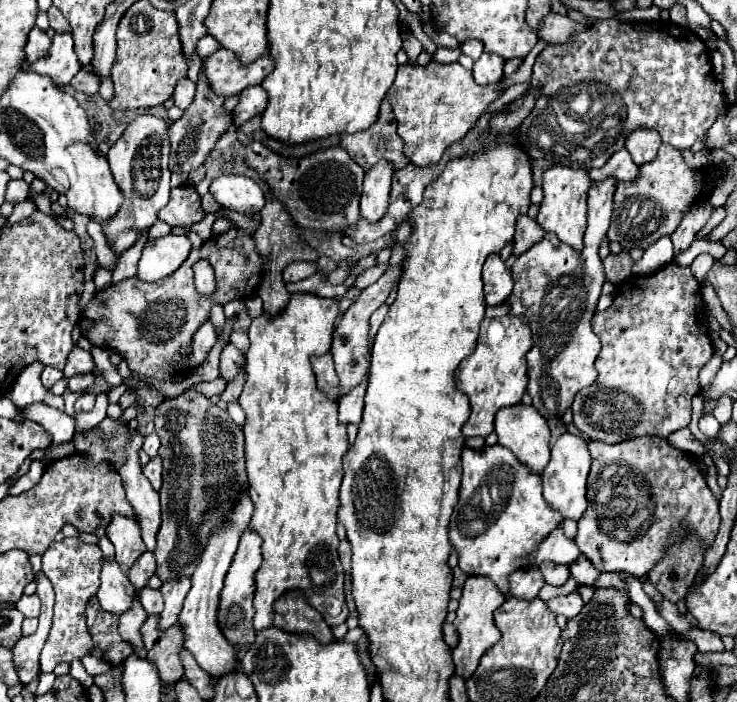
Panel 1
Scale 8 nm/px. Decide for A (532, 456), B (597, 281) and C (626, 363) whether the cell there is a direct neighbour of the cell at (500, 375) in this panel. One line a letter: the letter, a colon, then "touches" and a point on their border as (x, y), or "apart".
A: touches (499, 409)
B: touches (529, 349)
C: apart

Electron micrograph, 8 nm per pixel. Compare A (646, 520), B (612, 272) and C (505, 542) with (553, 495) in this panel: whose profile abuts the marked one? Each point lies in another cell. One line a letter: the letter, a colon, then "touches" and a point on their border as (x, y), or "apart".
A: touches (586, 481)
B: apart
C: touches (547, 501)

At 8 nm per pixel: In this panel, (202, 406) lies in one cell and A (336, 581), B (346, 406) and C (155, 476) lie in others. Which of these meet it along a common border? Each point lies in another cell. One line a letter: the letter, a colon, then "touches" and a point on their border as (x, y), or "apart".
A: touches (244, 456)
B: apart
C: touches (162, 472)

